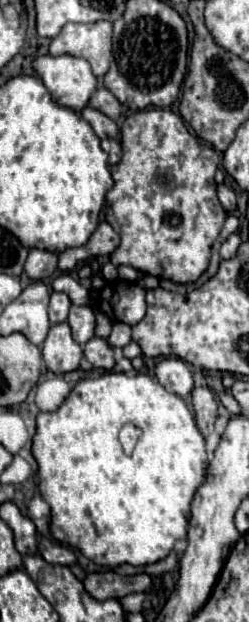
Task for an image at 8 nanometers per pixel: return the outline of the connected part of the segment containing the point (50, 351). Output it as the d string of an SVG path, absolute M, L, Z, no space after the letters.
M67 322L51 326L49 336L43 342L41 352L43 352L43 362L45 362L47 370L51 370L53 374L65 374L65 372L77 370L79 368L79 360L83 358L83 348L71 338L71 330L69 330L69 324Z

